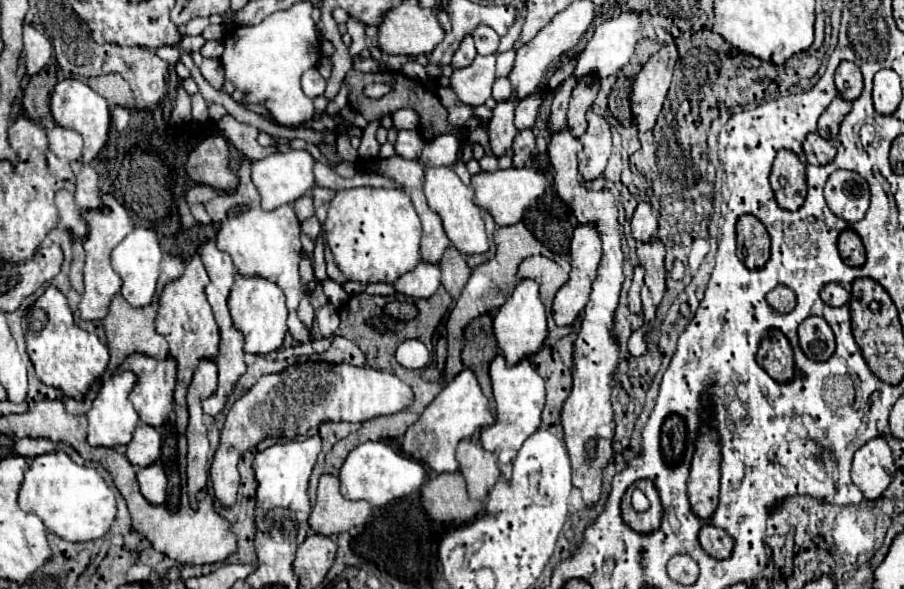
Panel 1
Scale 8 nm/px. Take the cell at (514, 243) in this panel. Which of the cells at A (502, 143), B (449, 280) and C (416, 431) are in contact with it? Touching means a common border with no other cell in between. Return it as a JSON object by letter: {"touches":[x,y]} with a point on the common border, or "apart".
{"A":"apart","B":{"touches":[467,281]},"C":{"touches":[456,375]}}

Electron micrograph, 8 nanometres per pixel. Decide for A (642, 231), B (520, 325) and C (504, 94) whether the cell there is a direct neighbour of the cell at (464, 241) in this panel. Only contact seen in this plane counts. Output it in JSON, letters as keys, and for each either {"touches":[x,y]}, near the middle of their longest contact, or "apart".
{"A":"apart","B":"apart","C":"apart"}

